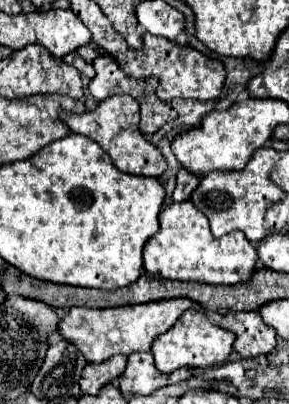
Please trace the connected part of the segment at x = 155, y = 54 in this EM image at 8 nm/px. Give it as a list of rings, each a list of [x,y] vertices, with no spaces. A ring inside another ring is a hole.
[[[143,35],[143,47],[141,49],[129,49],[125,53],[119,53],[115,57],[117,65],[135,79],[141,77],[157,77],[159,87],[157,87],[157,97],[163,99],[165,103],[183,97],[183,99],[217,99],[225,81],[225,67],[219,59],[209,59],[207,55],[191,49],[191,47],[181,47],[175,45],[169,39],[161,39],[157,35]]]

